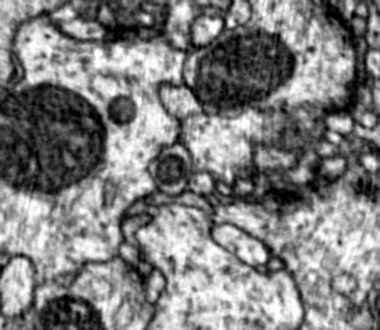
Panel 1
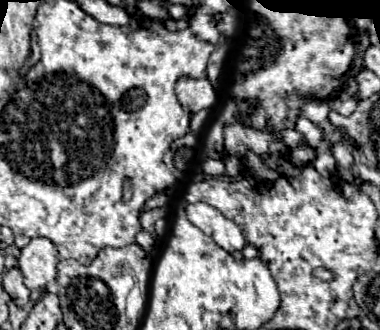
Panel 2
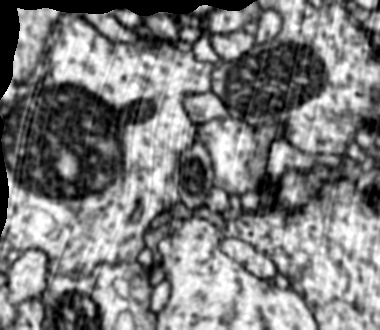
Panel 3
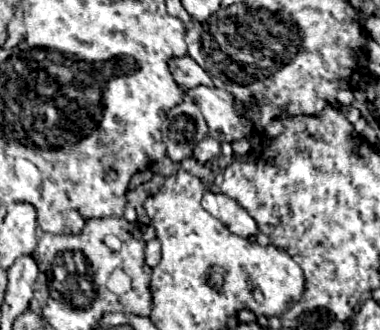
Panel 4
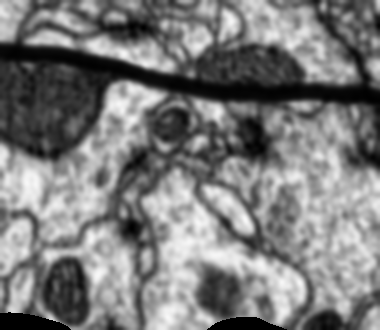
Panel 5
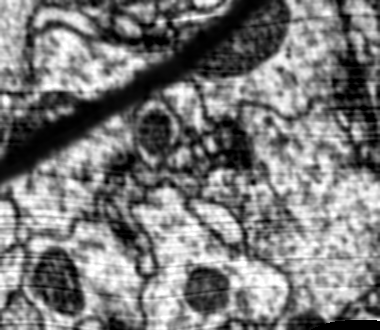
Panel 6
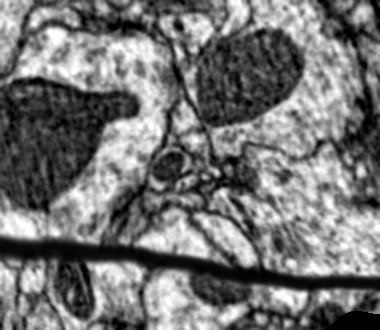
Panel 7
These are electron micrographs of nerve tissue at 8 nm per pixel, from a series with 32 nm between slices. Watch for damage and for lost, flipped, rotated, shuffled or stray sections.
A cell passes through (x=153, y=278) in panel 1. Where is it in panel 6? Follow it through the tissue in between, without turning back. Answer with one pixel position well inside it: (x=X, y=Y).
(x=147, y=266)

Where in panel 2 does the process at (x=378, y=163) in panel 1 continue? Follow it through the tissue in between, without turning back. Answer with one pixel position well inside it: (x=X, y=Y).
(x=344, y=158)

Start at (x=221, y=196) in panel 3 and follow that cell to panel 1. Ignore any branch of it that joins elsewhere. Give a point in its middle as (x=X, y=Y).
(x=202, y=183)

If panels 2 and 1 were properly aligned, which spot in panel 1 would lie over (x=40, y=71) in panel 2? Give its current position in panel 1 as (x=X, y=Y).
(x=25, y=85)

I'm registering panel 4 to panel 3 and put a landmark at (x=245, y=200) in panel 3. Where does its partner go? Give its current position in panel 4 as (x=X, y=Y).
(x=238, y=147)

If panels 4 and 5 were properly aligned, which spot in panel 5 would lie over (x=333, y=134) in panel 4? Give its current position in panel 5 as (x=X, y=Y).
(x=332, y=143)

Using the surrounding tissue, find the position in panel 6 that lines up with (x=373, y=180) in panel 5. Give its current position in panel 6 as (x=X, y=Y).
(x=368, y=185)

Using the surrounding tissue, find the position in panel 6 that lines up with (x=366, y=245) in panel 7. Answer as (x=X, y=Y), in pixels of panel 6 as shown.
(x=357, y=213)

